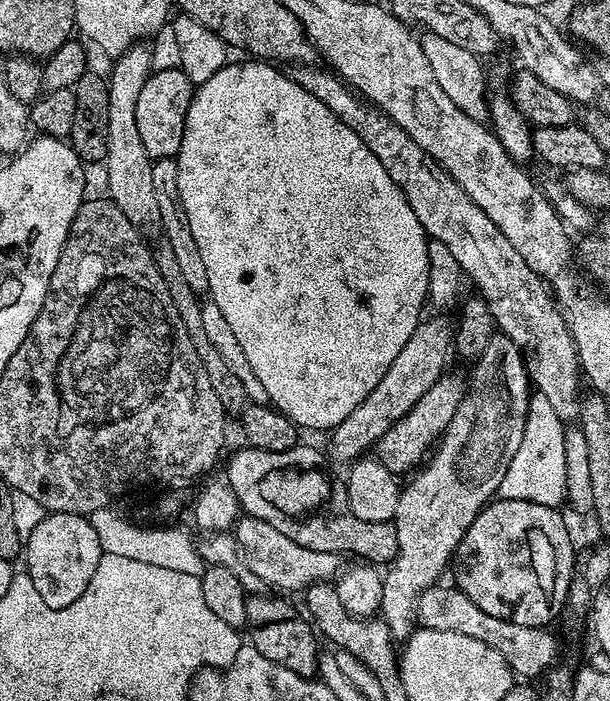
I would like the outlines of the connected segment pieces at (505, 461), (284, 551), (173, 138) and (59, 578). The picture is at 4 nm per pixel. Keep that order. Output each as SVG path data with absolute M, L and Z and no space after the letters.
M495 334L473 368L468 390L454 418L450 418L450 426L427 463L411 477L412 482L400 489L394 521L398 555L383 573L379 610L390 634L400 642L407 641L414 631L420 595L439 581L436 579L447 564L449 567L474 518L499 493L502 478L506 478L506 470L514 454L518 454L518 446L522 446L530 399L523 352L509 344L505 336Z
M241 515L237 519L234 539L236 547L240 549L243 567L249 568L260 579L261 585L268 587L269 584L272 587L269 589L279 590L281 593L303 593L312 584L331 581L342 568L339 555L322 550L306 550L306 546L298 546L298 542L286 538L286 534L274 530L274 526L253 516Z
M179 67L153 71L146 78L142 94L138 94L138 106L135 107L134 116L138 122L138 138L142 138L142 146L146 146L146 154L152 161L171 160L180 153L193 91L192 80L186 78L186 74Z
M48 514L30 537L32 549L28 552L27 571L34 582L34 590L44 604L52 608L69 608L82 598L86 586L98 570L98 547L94 526L84 523L81 517Z

